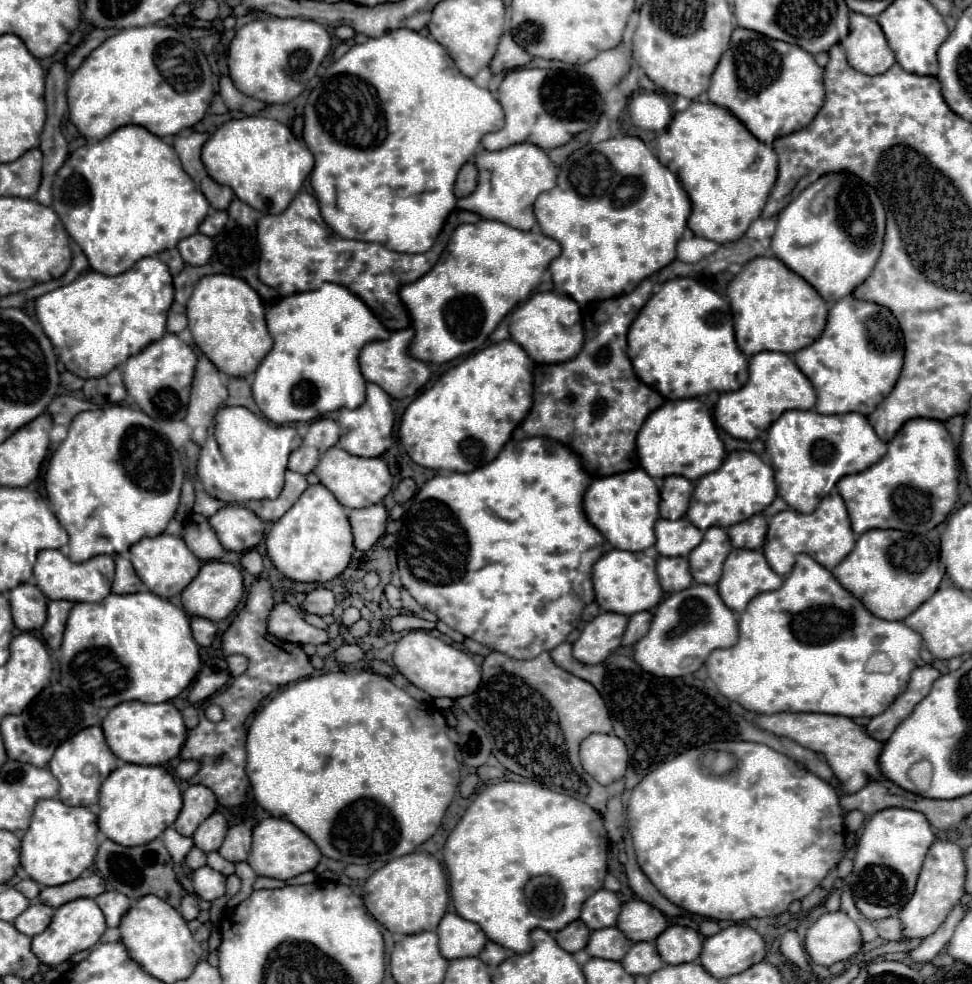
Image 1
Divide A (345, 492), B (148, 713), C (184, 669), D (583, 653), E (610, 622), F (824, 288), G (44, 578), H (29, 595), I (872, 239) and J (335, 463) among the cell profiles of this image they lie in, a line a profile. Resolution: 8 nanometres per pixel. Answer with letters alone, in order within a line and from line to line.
A J
B
C
D E
F I
G
H

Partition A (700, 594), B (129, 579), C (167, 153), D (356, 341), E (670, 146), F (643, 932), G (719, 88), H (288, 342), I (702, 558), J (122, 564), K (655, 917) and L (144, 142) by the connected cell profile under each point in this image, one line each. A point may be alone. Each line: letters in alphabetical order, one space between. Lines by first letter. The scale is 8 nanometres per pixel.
A
B J
C L
D H
E
F K
G
I

